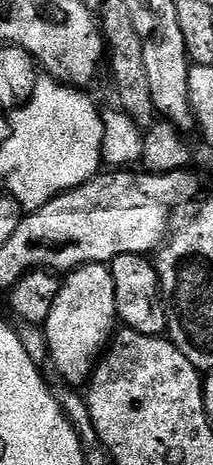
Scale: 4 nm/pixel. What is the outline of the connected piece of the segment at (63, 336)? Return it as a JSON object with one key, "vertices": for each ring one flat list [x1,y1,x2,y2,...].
{"vertices":[[91,262,72,271,62,281,59,296,55,296,55,308,51,308,51,316,43,327,51,366,65,381,62,383,73,388,81,388,88,383,118,326,112,269,108,265]]}

